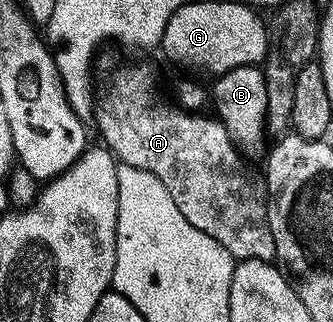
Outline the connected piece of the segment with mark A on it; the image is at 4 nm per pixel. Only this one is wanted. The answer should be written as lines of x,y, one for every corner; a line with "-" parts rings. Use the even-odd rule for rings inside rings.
128,65
112,77
104,98
99,98
94,109
94,121
104,136
103,144
111,149
112,156
120,165
129,165
135,169
154,175
170,191
174,203
186,215
190,227
198,227
210,239
222,243
226,251
237,262
260,260
275,262
276,240
274,231
270,231
270,211
268,210
268,183
254,170
248,169
249,162
241,156
219,119
204,117
200,113
187,113
184,108
171,109
166,102
160,101
160,89
152,78
152,69
148,65

